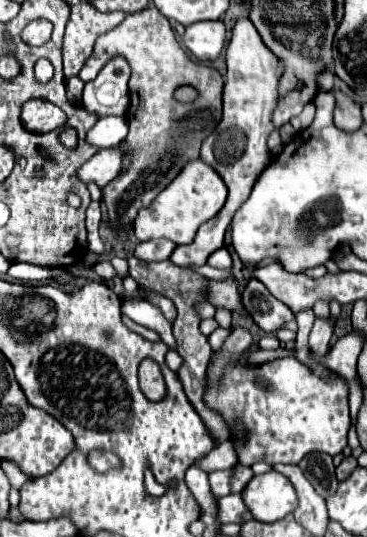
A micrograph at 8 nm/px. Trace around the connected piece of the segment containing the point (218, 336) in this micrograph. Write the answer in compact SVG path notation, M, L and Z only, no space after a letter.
M217 328L208 336L208 342L210 343L213 351L218 350L223 345L231 331L232 328L229 328L228 330L224 328Z

